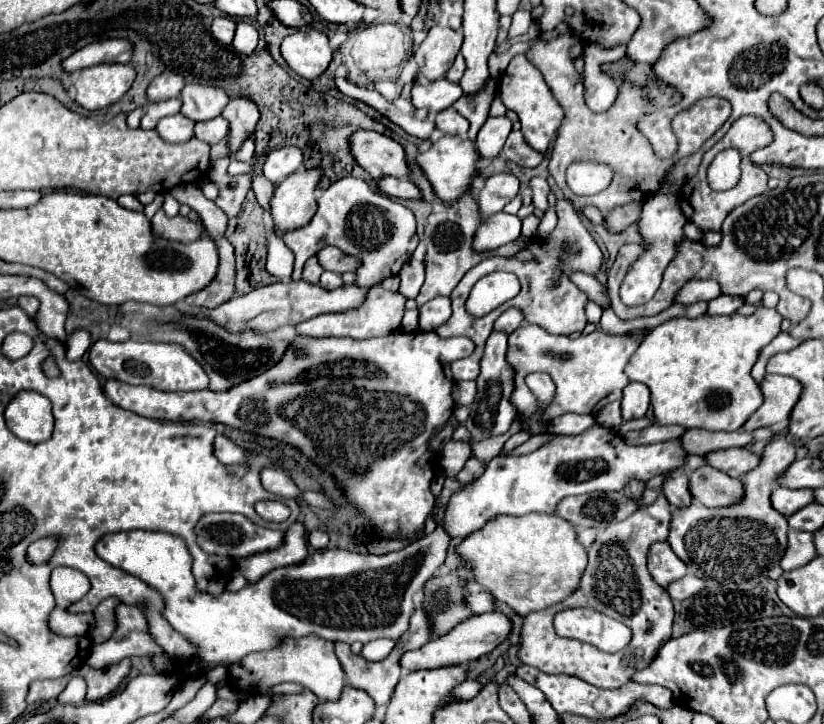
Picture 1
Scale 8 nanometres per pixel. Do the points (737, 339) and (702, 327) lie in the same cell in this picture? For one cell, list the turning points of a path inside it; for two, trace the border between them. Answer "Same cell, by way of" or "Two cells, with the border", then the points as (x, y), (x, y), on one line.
Same cell, by way of (722, 330)

